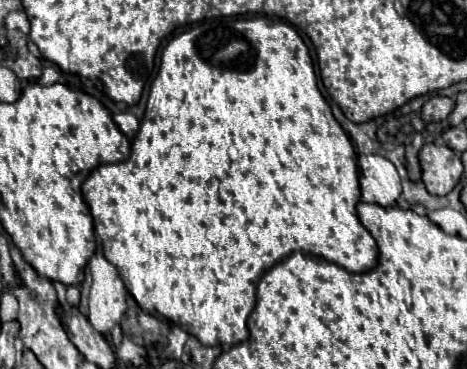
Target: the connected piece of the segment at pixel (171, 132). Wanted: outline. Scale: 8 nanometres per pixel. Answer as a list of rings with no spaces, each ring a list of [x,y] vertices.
[[[211,18],[203,20],[191,30],[175,36],[161,54],[161,68],[151,86],[149,102],[141,128],[133,140],[131,156],[127,162],[105,164],[91,172],[83,182],[83,196],[91,208],[95,220],[95,232],[103,242],[105,258],[117,268],[131,296],[137,300],[141,310],[153,314],[159,312],[175,326],[187,326],[187,332],[205,346],[229,344],[235,346],[249,338],[247,318],[255,308],[255,290],[259,278],[277,262],[287,258],[291,252],[303,252],[333,262],[349,272],[367,272],[377,266],[379,248],[367,228],[357,216],[357,202],[361,200],[359,174],[357,174],[357,152],[351,146],[351,138],[333,118],[329,104],[317,88],[317,78],[309,50],[301,36],[283,20],[273,22],[271,18]]]

